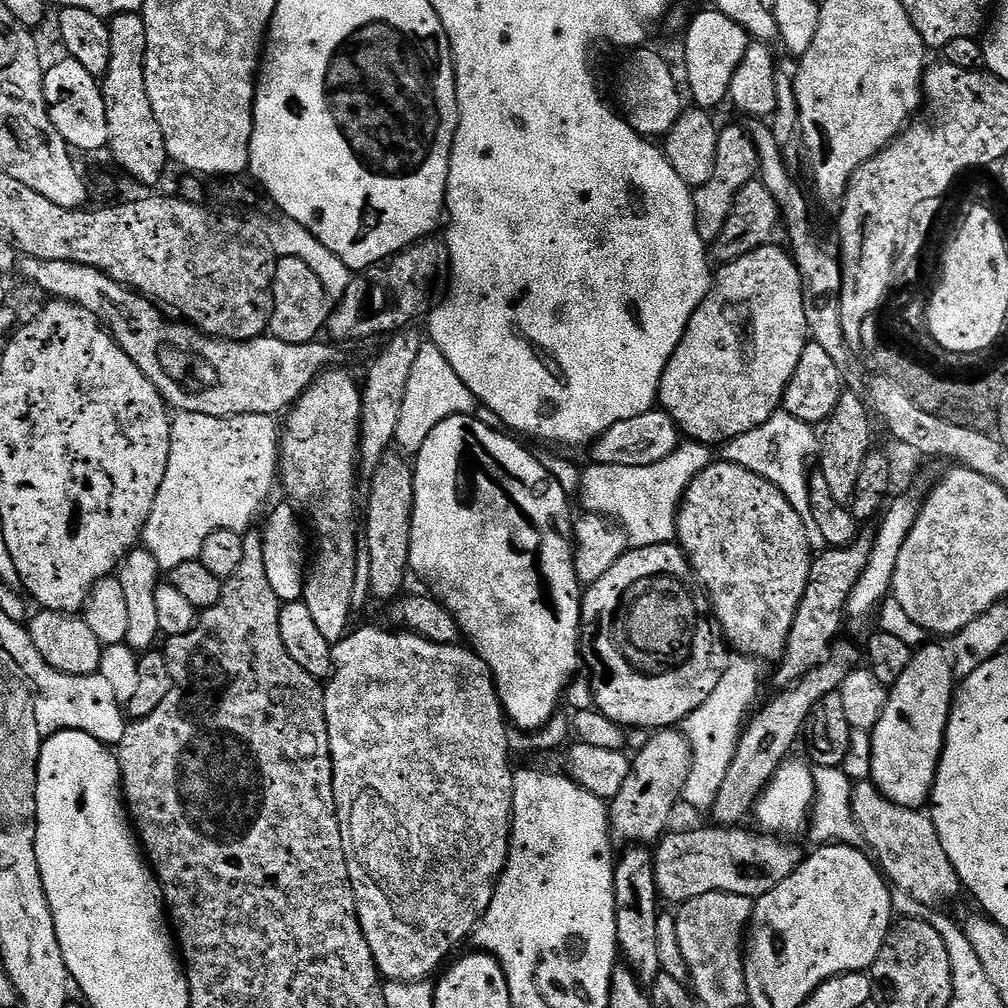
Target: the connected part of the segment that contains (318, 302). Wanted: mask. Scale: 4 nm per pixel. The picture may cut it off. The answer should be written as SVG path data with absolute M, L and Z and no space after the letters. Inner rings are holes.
M290 254L275 261L270 272L270 315L268 332L274 339L288 343L310 343L320 336L328 327L328 317L332 315L333 305L322 286L318 282L318 274L302 262L302 258L294 258Z

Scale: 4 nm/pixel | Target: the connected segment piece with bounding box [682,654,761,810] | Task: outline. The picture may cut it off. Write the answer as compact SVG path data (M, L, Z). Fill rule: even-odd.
M739 654L733 655L722 674L722 682L714 686L710 698L706 698L706 702L702 702L698 710L691 712L682 721L684 737L692 747L692 769L686 778L682 797L685 805L688 803L692 808L711 809L722 786L722 778L726 778L726 770L730 770L730 762L736 753L740 734L753 711L752 703L755 702L756 691L760 688L759 667L761 668L761 665L755 659Z

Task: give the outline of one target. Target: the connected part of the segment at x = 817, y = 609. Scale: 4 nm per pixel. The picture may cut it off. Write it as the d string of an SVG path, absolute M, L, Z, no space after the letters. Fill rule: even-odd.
M861 531L856 537L856 541L847 544L841 548L825 547L824 552L813 559L810 566L810 578L806 582L806 594L802 594L802 602L798 606L798 614L794 614L794 626L790 626L790 638L784 647L784 654L778 661L780 669L776 672L776 688L783 690L792 687L803 678L806 674L810 674L810 670L818 667L822 661L832 651L832 645L836 643L841 635L840 627L846 624L846 609L848 607L848 599L854 590L854 586L858 586L858 578L862 578L862 574L866 570L866 566L870 562L870 554L872 553L872 544L874 536L871 531Z

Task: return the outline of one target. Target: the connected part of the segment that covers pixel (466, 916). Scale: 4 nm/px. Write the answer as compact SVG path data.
M360 628L356 632L355 629L332 645L332 674L327 677L324 688L324 713L332 755L334 802L342 830L342 850L346 854L346 866L350 870L350 882L356 895L356 913L362 934L372 951L376 971L385 981L419 984L435 977L445 963L443 960L467 936L469 939L475 933L494 898L496 881L504 873L508 861L508 840L512 836L514 767L508 761L509 725L500 707L500 695L496 692L492 671L486 662L482 662L471 647L459 643L442 645L416 632L389 631L384 628Z

